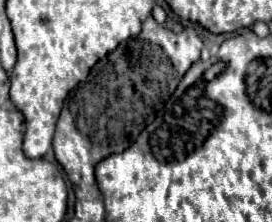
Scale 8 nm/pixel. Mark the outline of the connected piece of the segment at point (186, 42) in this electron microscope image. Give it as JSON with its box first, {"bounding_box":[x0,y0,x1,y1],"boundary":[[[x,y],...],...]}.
{"bounding_box":[139,17,203,77],"boundary":[[[147,17],[143,23],[143,31],[139,33],[141,41],[151,41],[159,45],[165,55],[171,59],[171,65],[177,73],[177,77],[183,77],[185,71],[199,61],[199,53],[203,47],[203,41],[195,33],[195,29],[183,29],[181,33],[173,33],[159,25],[153,17]]]}

